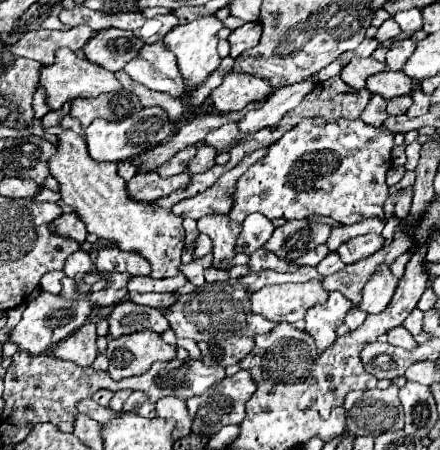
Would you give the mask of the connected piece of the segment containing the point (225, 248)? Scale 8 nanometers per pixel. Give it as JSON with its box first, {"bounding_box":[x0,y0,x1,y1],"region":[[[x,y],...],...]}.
{"bounding_box":[198,216,240,270],"region":[[[206,216],[198,220],[198,230],[202,234],[208,234],[214,242],[214,268],[228,270],[230,262],[236,256],[234,246],[240,234],[240,226],[236,222],[230,222],[226,216]]]}

